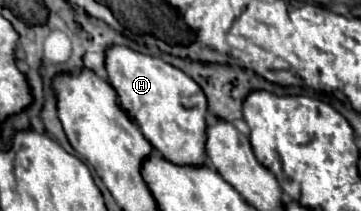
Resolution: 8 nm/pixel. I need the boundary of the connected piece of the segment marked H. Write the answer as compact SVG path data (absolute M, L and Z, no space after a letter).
M111 45L105 51L109 83L117 91L119 107L141 129L147 141L175 165L205 163L205 113L207 99L201 87L177 67L159 57L143 55L125 45Z

